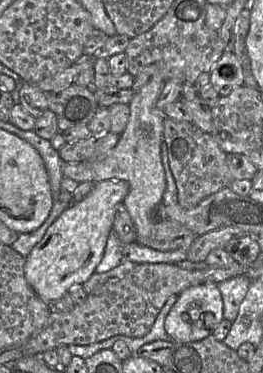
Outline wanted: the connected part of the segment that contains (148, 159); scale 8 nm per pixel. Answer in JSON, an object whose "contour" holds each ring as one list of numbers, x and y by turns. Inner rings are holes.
{"contour":[[149,65,135,77,131,89,133,98,129,103,130,117,117,145,99,161,65,162,63,175,78,183,94,183,120,179,128,182,129,192,123,203,135,224,137,236,149,237,155,224,154,211,162,203,166,189,166,177,161,158,164,141,165,113,156,107,158,98,165,86,165,80,158,65]]}

